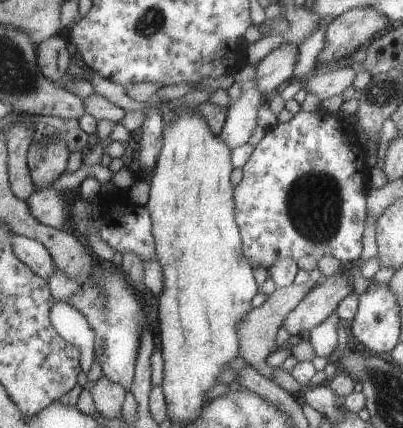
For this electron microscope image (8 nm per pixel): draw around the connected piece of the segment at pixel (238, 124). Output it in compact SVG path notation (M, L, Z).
M246 63L233 74L241 86L242 94L228 107L229 117L220 133L221 139L231 149L249 143L251 133L258 130L259 109L267 101L262 91L259 91L257 74L258 67L253 63Z

